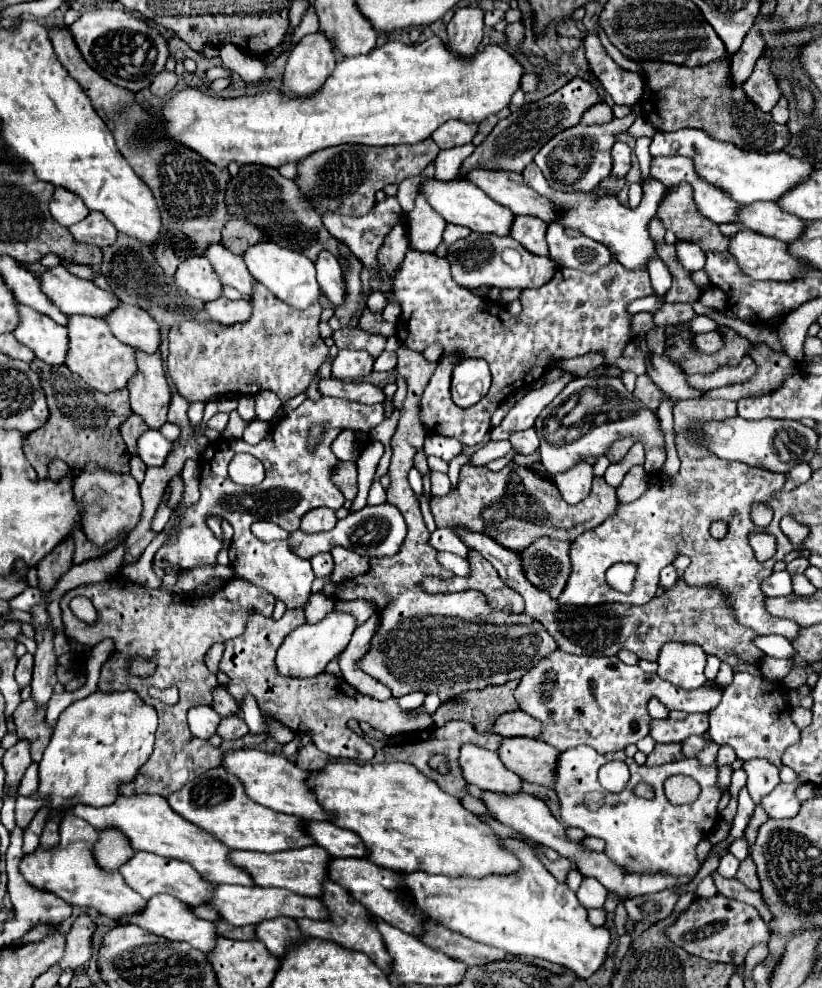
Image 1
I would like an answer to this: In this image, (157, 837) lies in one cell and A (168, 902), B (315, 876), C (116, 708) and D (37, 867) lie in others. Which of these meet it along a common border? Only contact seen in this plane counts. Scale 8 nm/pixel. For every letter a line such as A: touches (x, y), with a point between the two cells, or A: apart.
A: apart
B: touches (239, 867)
C: touches (94, 805)
D: touches (84, 819)

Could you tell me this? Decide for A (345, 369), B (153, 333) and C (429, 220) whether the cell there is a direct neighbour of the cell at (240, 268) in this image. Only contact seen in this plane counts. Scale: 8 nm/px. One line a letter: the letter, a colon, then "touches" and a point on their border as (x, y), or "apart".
A: apart
B: apart
C: apart

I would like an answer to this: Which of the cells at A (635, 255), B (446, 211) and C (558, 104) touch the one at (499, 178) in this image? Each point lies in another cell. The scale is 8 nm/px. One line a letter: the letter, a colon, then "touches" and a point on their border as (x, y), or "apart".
A: touches (538, 193)
B: touches (489, 195)
C: touches (492, 170)

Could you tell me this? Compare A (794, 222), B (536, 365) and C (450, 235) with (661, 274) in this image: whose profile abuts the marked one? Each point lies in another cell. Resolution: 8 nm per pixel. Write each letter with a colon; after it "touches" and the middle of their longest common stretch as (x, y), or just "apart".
A: apart
B: touches (650, 280)
C: apart

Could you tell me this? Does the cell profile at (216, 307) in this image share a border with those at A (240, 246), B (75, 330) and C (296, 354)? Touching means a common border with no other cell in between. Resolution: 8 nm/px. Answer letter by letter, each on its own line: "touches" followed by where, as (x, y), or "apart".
A: apart
B: apart
C: touches (233, 323)

